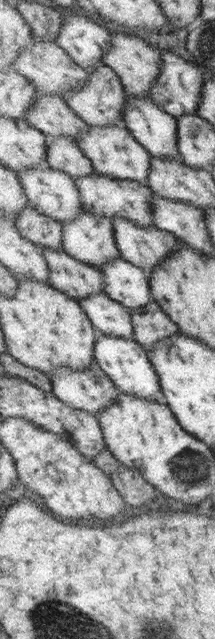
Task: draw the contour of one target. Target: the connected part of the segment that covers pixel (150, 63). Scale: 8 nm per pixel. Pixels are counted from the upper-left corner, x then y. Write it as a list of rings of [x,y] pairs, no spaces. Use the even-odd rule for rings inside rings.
[[[114,34],[111,49],[103,61],[119,72],[129,96],[152,99],[155,83],[163,70],[162,48],[154,48],[152,44],[134,34]]]

